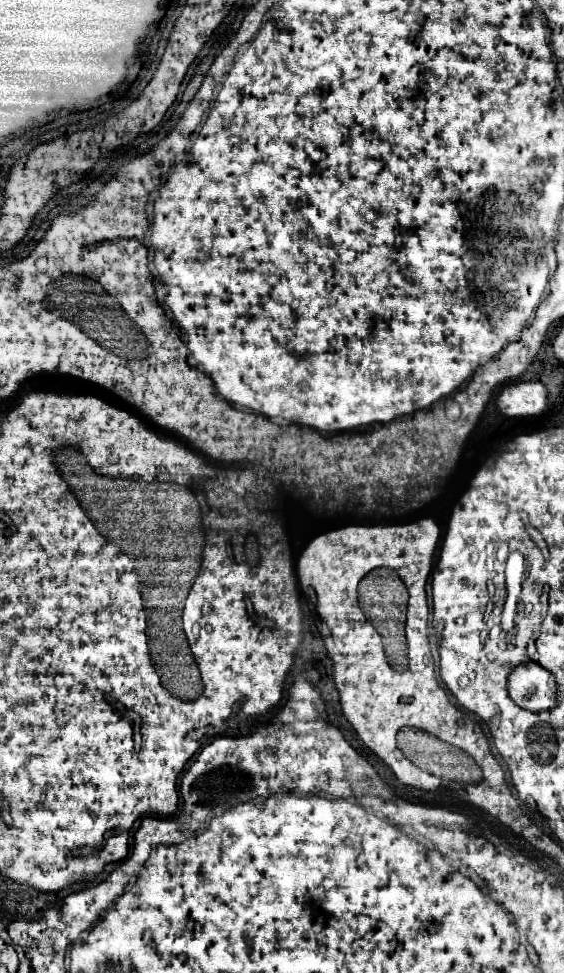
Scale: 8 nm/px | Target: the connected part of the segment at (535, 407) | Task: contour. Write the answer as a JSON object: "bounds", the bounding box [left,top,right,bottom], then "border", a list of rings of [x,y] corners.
{"bounds":[497,382,547,418],"border":[[[509,382],[497,398],[497,408],[509,418],[539,416],[547,410],[547,390],[541,382]]]}

